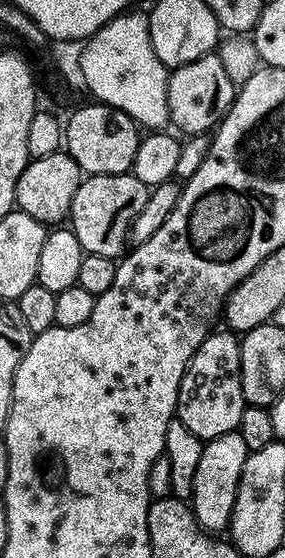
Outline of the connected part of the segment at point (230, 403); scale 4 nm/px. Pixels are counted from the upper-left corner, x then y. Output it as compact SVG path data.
M218 329L207 335L186 366L178 394L176 417L200 440L237 431L248 406L242 392L242 345L237 334Z

